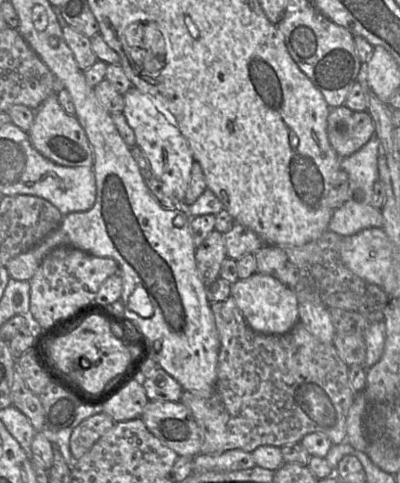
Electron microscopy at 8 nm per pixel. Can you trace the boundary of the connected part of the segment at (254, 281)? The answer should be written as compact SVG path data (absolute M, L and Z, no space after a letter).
M259 272L231 284L230 296L234 299L245 321L253 330L264 334L284 334L299 322L298 299L282 282Z

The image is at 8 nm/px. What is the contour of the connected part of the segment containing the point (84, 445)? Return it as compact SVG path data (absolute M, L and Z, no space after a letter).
M105 412L92 415L78 424L70 437L73 459L80 459L114 424L114 420Z

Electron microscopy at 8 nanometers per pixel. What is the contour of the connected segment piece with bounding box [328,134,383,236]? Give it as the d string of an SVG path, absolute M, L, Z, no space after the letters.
M374 134L369 141L352 155L342 158L341 168L348 176L348 200L333 212L328 230L341 236L354 235L367 228L382 228L381 211L372 206L373 186L378 181L379 139Z

